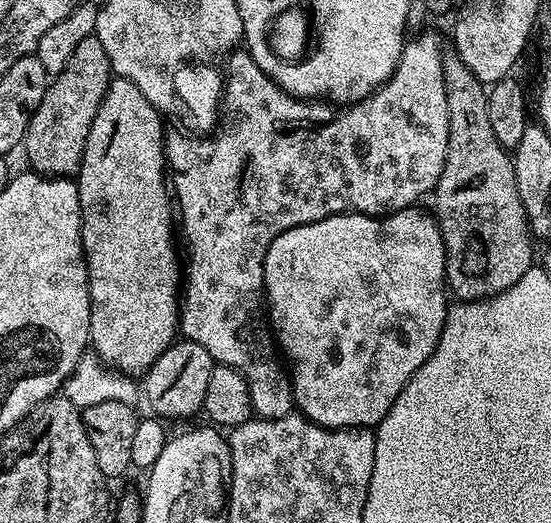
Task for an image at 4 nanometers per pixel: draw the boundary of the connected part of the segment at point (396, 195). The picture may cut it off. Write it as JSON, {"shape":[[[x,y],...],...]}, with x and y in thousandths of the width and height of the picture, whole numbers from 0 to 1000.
{"shape":[[[780,61],[746,69],[731,84],[730,111],[713,143],[686,172],[686,193],[666,189],[615,214],[621,218],[608,231],[579,247],[541,247],[535,254],[510,254],[505,247],[534,247],[561,231],[592,231],[601,203],[590,193],[532,185],[497,161],[485,140],[472,136],[465,113],[457,113],[450,98],[419,99],[414,109],[417,141],[412,138],[407,147],[399,237],[392,252],[376,260],[376,270],[365,270],[368,264],[359,258],[299,256],[305,354],[319,386],[327,461],[345,474],[345,522],[341,514],[327,560],[328,642],[341,652],[359,652],[394,696],[421,702],[443,717],[461,790],[474,803],[515,801],[515,793],[537,782],[525,711],[508,688],[485,600],[472,581],[475,505],[494,457],[530,434],[574,426],[603,411],[659,407],[691,415],[757,394],[759,382],[786,363],[799,342],[799,327],[806,327],[806,304],[813,296],[813,189],[802,134],[806,96],[800,75]]]}

